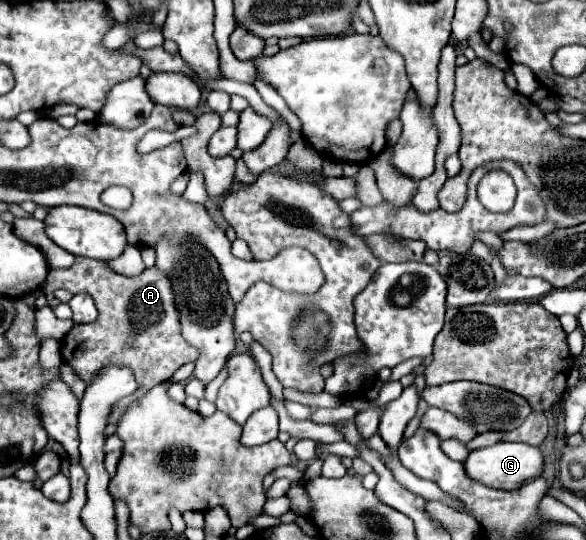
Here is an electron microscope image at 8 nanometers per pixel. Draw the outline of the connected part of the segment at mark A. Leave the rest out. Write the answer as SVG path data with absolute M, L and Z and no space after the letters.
M78 258L72 268L52 268L46 278L46 292L66 290L70 294L88 292L98 308L98 318L90 324L74 324L62 340L62 358L72 364L76 374L88 384L92 376L106 364L128 366L138 382L138 390L120 400L112 409L110 422L116 424L126 408L156 384L168 382L172 374L186 362L196 362L196 348L180 336L180 314L176 312L174 292L168 276L156 266L130 278L108 268L104 260Z

